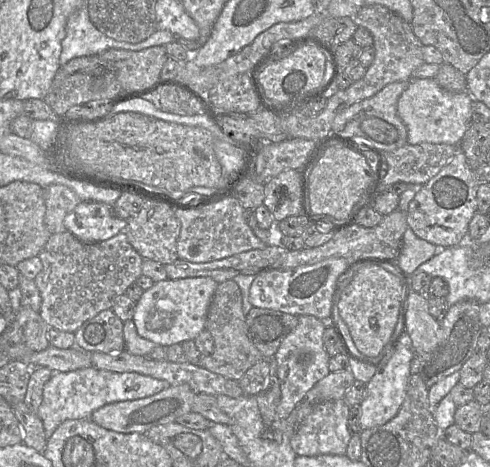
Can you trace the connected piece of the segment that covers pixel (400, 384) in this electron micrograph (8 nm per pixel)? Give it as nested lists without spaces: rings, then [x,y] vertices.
[[[403,332],[395,343],[387,363],[377,367],[375,375],[366,384],[365,398],[360,405],[361,430],[382,426],[396,416],[406,397],[407,385],[411,376],[410,365],[415,355],[408,333]]]

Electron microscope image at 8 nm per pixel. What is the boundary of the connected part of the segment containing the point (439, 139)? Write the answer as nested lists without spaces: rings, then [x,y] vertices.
[[[410,79],[409,85],[397,102],[397,113],[407,128],[410,145],[421,143],[459,146],[472,123],[473,98],[468,92],[451,93],[441,88],[435,79]]]

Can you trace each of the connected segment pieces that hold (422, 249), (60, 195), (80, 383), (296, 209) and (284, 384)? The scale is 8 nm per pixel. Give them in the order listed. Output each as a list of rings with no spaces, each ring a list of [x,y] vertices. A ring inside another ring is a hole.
[[[409,227],[402,239],[402,247],[396,259],[401,269],[411,276],[424,262],[431,259],[439,251],[439,247],[415,235]]]
[[[51,184],[43,188],[45,201],[44,223],[51,234],[66,231],[64,218],[81,202],[77,194],[62,184]]]
[[[94,367],[70,372],[54,372],[44,385],[42,403],[37,415],[43,423],[48,441],[57,427],[67,420],[90,419],[94,411],[107,404],[150,397],[168,386],[170,385],[163,380],[135,372],[117,373]]]
[[[285,170],[265,184],[263,205],[275,222],[300,213],[301,184],[297,170]]]
[[[300,315],[298,324],[280,344],[274,359],[277,362],[281,400],[277,407],[277,418],[287,418],[296,406],[305,399],[307,392],[329,373],[330,356],[323,344],[323,333],[327,324],[311,315]]]

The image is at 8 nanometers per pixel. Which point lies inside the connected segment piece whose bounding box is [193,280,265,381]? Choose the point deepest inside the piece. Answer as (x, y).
(234, 354)

